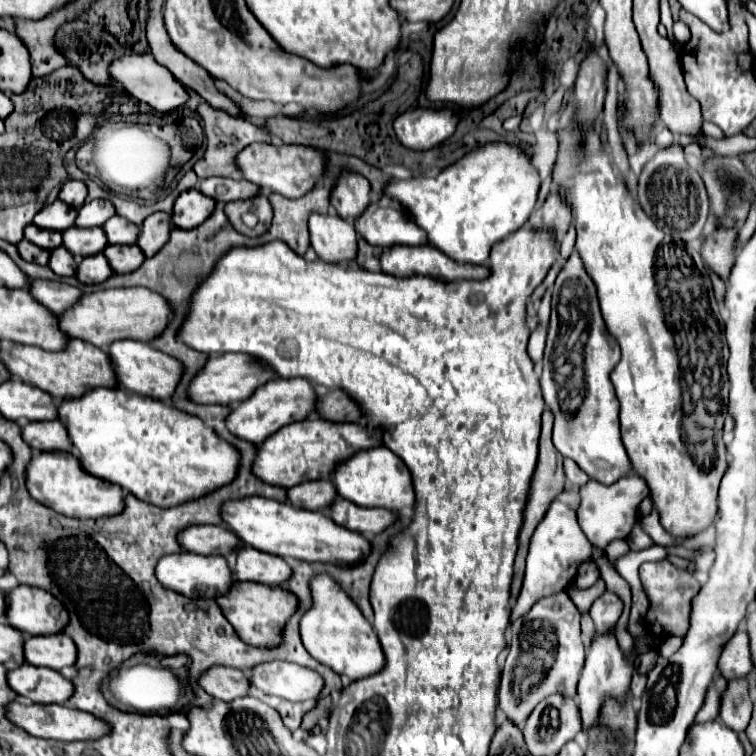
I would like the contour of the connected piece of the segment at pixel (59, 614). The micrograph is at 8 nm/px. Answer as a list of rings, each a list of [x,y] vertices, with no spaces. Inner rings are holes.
[[[15,586],[7,592],[5,618],[25,634],[55,634],[67,624],[67,610],[47,590]]]

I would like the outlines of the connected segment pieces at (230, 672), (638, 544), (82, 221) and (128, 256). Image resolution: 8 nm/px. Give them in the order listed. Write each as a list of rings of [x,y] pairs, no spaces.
[[[215,666],[209,672],[201,674],[197,678],[197,684],[213,698],[219,700],[235,700],[239,696],[247,694],[249,688],[249,678],[245,676],[245,672],[237,670],[237,668],[227,668],[227,666]]]
[[[637,520],[635,526],[633,526],[633,530],[631,530],[631,534],[629,534],[629,538],[627,538],[627,544],[629,544],[631,550],[637,552],[637,550],[643,550],[643,548],[649,548],[649,546],[655,544],[655,542],[649,538],[647,532],[643,532],[641,520]]]
[[[89,200],[77,210],[75,226],[79,228],[103,226],[113,214],[115,214],[115,208],[109,200]]]
[[[107,246],[103,250],[109,266],[117,272],[117,274],[123,274],[123,272],[131,272],[135,268],[141,266],[141,262],[145,260],[143,252],[139,246]]]

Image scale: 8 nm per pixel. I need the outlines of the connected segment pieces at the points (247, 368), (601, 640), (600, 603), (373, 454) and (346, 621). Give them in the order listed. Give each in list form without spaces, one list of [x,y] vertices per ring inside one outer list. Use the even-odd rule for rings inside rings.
[[[221,354],[221,356],[209,356],[205,366],[191,378],[187,386],[187,396],[195,404],[221,404],[221,406],[233,406],[237,402],[243,402],[247,396],[251,396],[251,390],[259,388],[267,380],[275,378],[271,368],[267,368],[259,360],[251,360],[247,354]]]
[[[607,630],[605,634],[595,632],[595,638],[589,642],[587,646],[587,658],[581,670],[581,678],[579,678],[579,686],[577,686],[577,702],[579,702],[579,710],[581,710],[581,720],[583,720],[583,728],[591,728],[599,716],[599,704],[603,702],[603,696],[623,696],[629,688],[631,676],[633,676],[633,664],[627,660],[627,654],[621,650],[617,636],[611,630]]]
[[[605,590],[599,598],[595,598],[595,602],[591,604],[591,618],[595,622],[595,628],[599,632],[605,632],[607,628],[611,628],[611,624],[615,626],[621,612],[623,612],[623,600],[611,592],[611,590]]]
[[[375,446],[367,450],[359,450],[351,458],[339,462],[333,470],[333,482],[337,494],[345,500],[351,500],[359,506],[373,506],[373,508],[386,508],[393,512],[402,509],[414,509],[413,484],[411,474],[405,468],[403,460],[395,456],[385,446]]]
[[[317,574],[309,580],[311,590],[311,608],[303,614],[299,622],[299,632],[307,652],[321,664],[329,666],[337,674],[345,674],[351,680],[359,680],[379,672],[385,664],[385,656],[379,644],[379,638],[373,626],[359,612],[355,602],[341,584],[335,582],[329,574]]]

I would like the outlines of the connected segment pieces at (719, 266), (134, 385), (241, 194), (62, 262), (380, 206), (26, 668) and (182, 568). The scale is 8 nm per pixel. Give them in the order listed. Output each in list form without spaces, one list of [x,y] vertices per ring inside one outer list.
[[[717,228],[711,232],[701,248],[701,256],[711,266],[713,272],[717,272],[723,280],[727,280],[729,270],[735,262],[735,238],[737,230],[725,230]]]
[[[137,340],[113,342],[109,346],[109,358],[111,358],[119,386],[123,386],[135,394],[143,394],[143,396],[161,400],[161,402],[167,402],[171,398],[171,394],[181,378],[181,372],[183,372],[181,364],[175,358],[171,358],[163,352],[157,352],[147,342],[137,342]]]
[[[205,178],[201,180],[199,192],[217,200],[217,202],[233,202],[233,200],[247,200],[259,192],[259,188],[247,180],[233,180],[233,178]]]
[[[59,246],[55,250],[51,250],[51,258],[49,258],[49,268],[57,274],[57,276],[73,276],[75,274],[75,258],[69,254],[67,248]]]
[[[381,196],[379,202],[371,202],[367,210],[355,220],[355,230],[371,246],[387,248],[393,244],[417,246],[427,244],[425,232],[417,228],[399,202]]]
[[[21,664],[15,670],[7,672],[9,686],[37,704],[63,704],[73,694],[73,684],[51,668],[37,668],[31,664]]]
[[[177,552],[159,558],[155,576],[167,590],[175,590],[187,598],[215,598],[217,594],[227,592],[233,582],[233,572],[223,556],[201,556],[191,552]]]

